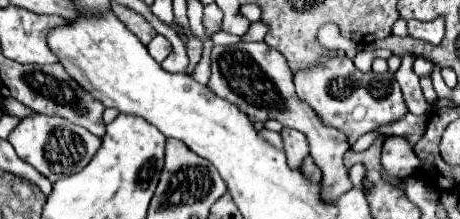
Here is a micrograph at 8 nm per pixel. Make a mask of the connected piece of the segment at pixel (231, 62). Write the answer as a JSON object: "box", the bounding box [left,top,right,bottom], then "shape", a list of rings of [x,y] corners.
{"box":[208,42,352,200],"shape":[[[236,42],[232,46],[214,46],[212,54],[212,76],[208,86],[212,88],[212,92],[224,100],[228,100],[230,104],[236,104],[242,112],[248,114],[248,118],[252,122],[266,122],[266,120],[278,120],[282,126],[288,128],[296,128],[300,130],[310,144],[310,156],[314,158],[314,164],[322,170],[322,196],[324,200],[336,200],[340,198],[344,192],[348,192],[352,188],[352,182],[348,178],[348,170],[342,164],[342,156],[344,152],[350,148],[344,134],[338,132],[336,128],[328,128],[324,126],[318,116],[312,112],[312,108],[308,104],[304,104],[296,92],[294,92],[294,82],[292,82],[292,72],[288,62],[284,60],[282,52],[276,52],[274,48],[270,48],[266,42]]]}

